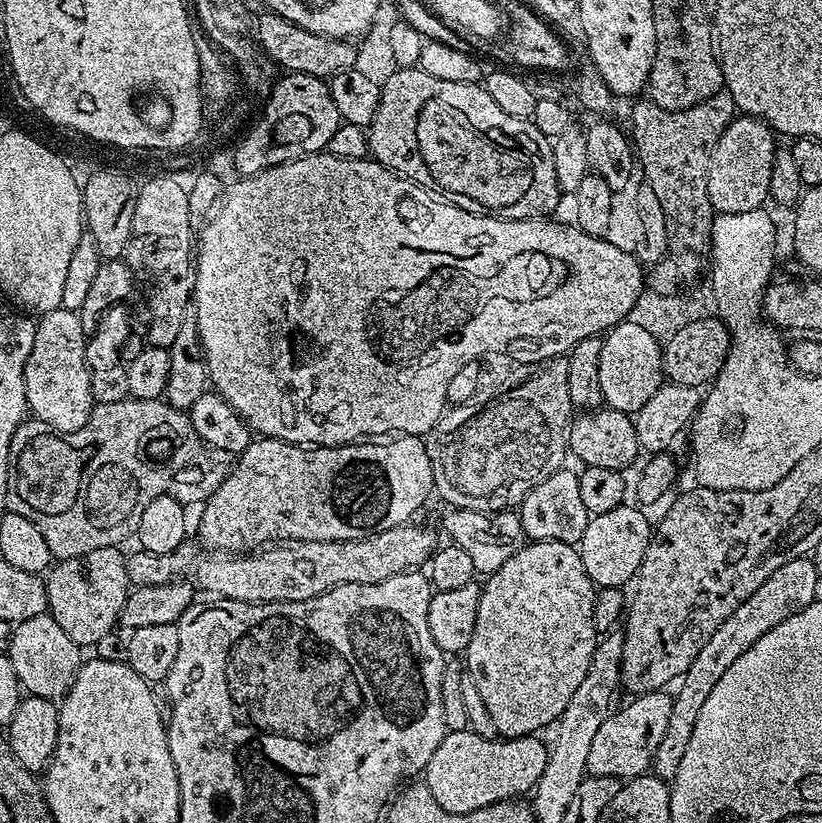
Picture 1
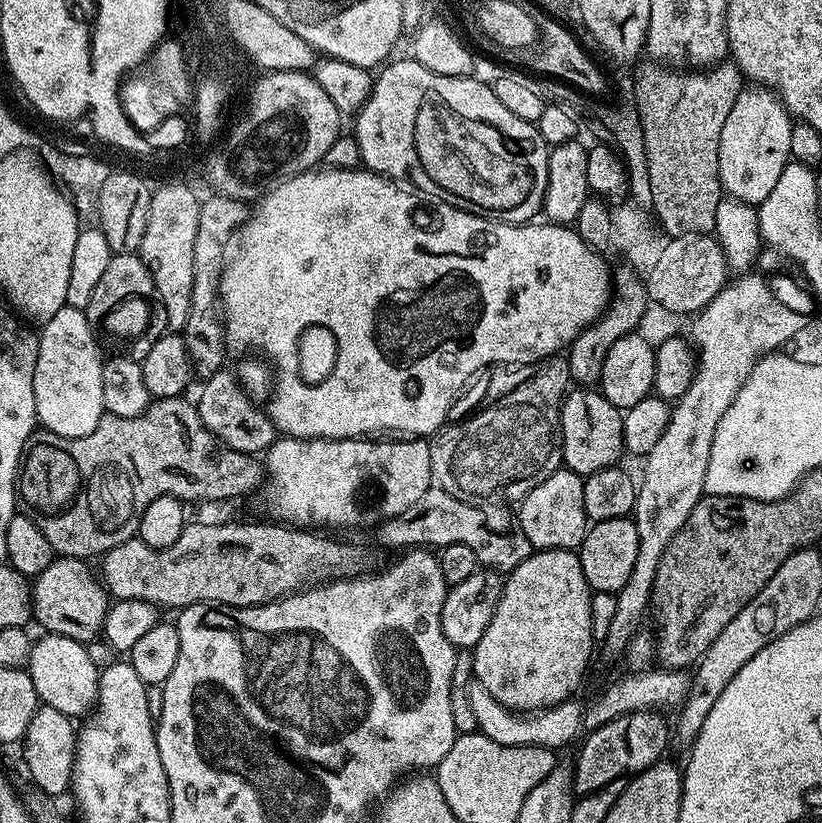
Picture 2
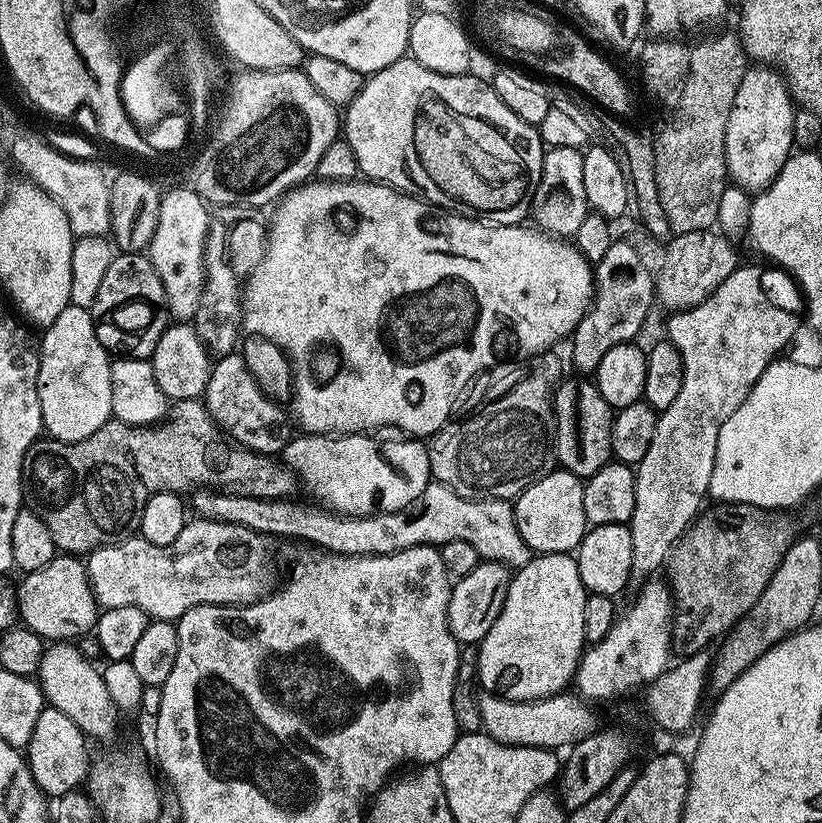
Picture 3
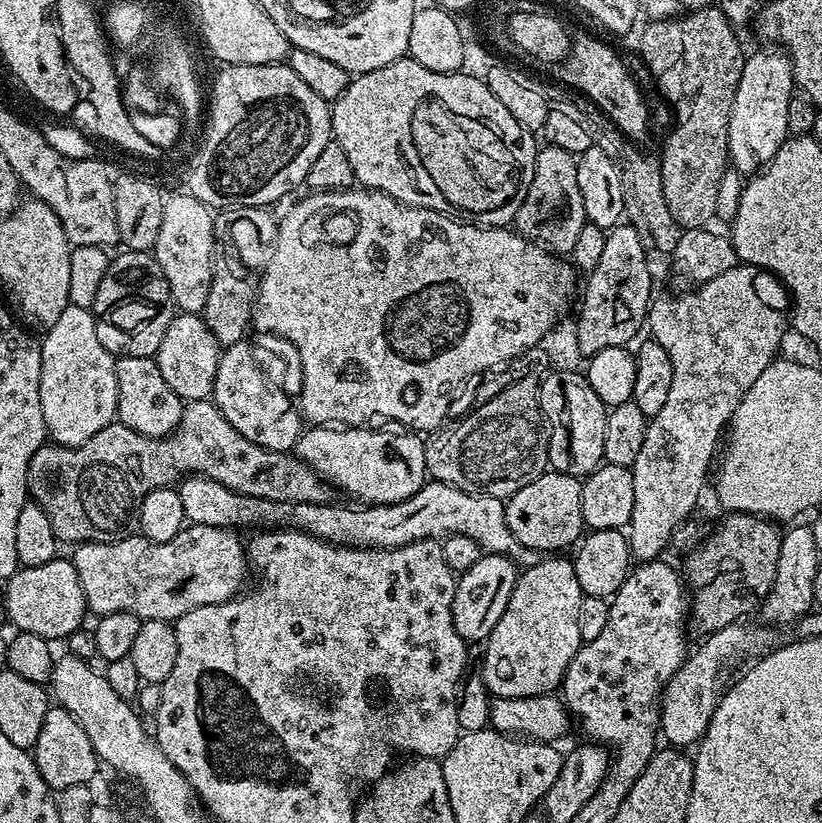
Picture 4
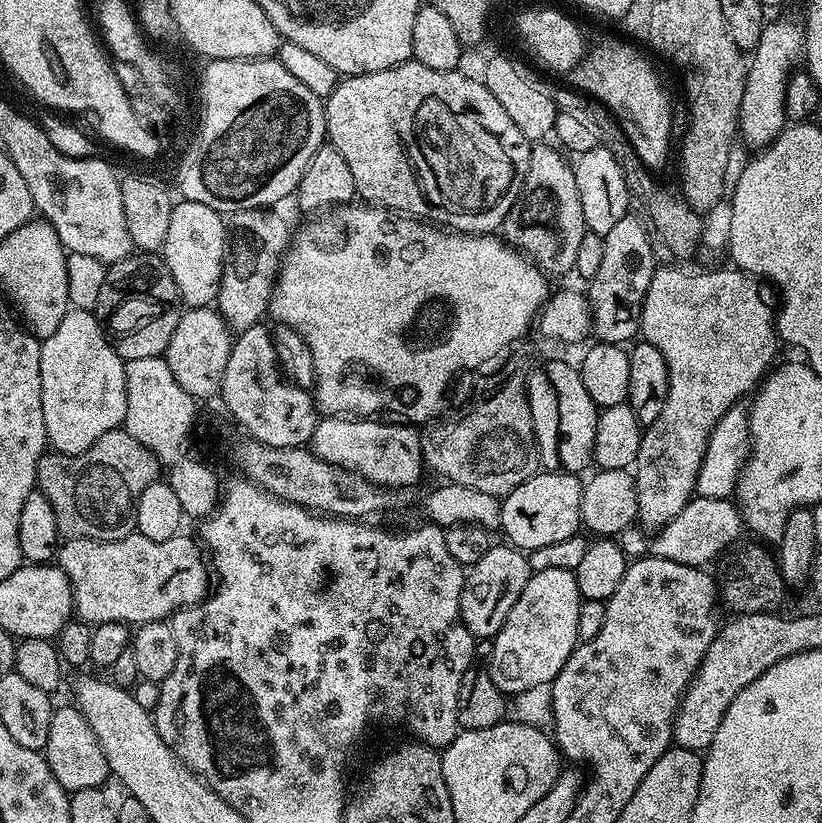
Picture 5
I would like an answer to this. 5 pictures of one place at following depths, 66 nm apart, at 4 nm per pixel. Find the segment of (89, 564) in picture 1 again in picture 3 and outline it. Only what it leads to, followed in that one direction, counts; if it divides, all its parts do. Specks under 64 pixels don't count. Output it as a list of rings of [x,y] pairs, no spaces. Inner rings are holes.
[[[58,554],[45,568],[27,573],[23,579],[24,581],[18,584],[18,616],[22,621],[23,627],[30,629],[31,632],[36,632],[41,638],[48,642],[72,642],[81,636],[89,635],[89,633],[95,629],[96,617],[98,615],[98,603],[95,593],[92,592],[92,583],[88,580],[88,569],[83,559],[77,558],[72,554]]]

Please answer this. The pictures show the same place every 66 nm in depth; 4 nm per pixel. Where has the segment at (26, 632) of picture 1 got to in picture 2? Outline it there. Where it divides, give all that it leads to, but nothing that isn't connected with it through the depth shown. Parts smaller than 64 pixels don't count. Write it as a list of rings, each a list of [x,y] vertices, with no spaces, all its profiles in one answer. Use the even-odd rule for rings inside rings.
[[[55,634],[41,635],[41,640],[31,645],[26,661],[26,671],[34,682],[37,701],[45,708],[53,708],[70,717],[77,717],[96,697],[99,683],[98,667],[92,661],[85,645],[74,638]]]

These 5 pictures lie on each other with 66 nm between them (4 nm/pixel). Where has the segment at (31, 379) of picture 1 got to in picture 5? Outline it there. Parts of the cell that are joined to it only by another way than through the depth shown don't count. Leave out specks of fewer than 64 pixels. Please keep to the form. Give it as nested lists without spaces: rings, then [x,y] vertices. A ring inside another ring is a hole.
[[[72,308],[62,318],[58,330],[40,345],[42,418],[48,444],[57,452],[85,452],[102,438],[102,434],[123,425],[126,360],[112,349],[107,335],[105,325],[97,320],[95,311]]]

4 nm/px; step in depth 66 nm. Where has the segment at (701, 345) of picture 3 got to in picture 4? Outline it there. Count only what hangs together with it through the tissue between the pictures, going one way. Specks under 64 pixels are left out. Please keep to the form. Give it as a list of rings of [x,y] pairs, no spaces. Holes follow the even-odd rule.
[[[741,263],[739,266],[727,270],[724,274],[714,278],[712,281],[706,281],[705,284],[699,285],[689,296],[660,296],[657,295],[653,299],[649,310],[646,328],[651,339],[657,340],[659,344],[666,350],[668,357],[672,362],[672,386],[670,394],[666,396],[666,406],[662,406],[662,410],[658,410],[656,416],[651,417],[648,422],[648,430],[646,438],[642,442],[642,450],[638,450],[638,458],[632,463],[632,477],[634,478],[634,514],[630,518],[626,529],[628,537],[628,546],[632,549],[632,558],[636,562],[647,562],[649,560],[661,559],[665,554],[664,547],[673,543],[673,536],[676,531],[680,530],[682,525],[687,521],[687,516],[696,508],[696,503],[700,500],[700,495],[704,492],[704,483],[709,483],[710,472],[708,476],[708,467],[713,467],[714,461],[718,456],[718,448],[716,452],[716,443],[721,443],[722,437],[725,435],[726,429],[732,419],[734,410],[738,410],[738,406],[742,402],[742,398],[746,394],[746,390],[750,390],[750,386],[754,386],[754,382],[758,379],[758,374],[762,370],[766,370],[766,366],[770,366],[773,360],[777,359],[780,343],[783,342],[786,335],[785,329],[778,328],[772,332],[772,328],[768,328],[768,324],[772,324],[772,320],[780,320],[785,317],[785,313],[777,307],[775,303],[770,302],[767,308],[752,308],[752,300],[756,300],[756,304],[765,298],[760,289],[755,288],[757,269],[752,265]]]

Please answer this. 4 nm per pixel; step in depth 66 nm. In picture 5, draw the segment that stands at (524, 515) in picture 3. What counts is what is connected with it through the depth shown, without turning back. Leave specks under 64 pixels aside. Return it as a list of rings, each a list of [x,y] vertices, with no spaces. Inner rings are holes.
[[[540,470],[503,497],[500,506],[500,528],[508,535],[509,545],[531,550],[562,542],[581,531],[580,507],[584,484],[579,475],[563,470]]]

